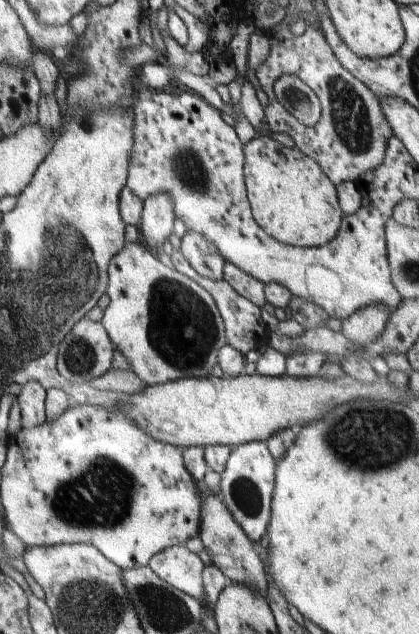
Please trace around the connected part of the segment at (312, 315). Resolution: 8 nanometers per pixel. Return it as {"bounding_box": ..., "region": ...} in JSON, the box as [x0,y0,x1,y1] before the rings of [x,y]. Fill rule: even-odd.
{"bounding_box":[275,297,331,331],"region":[[[294,297],[288,307],[276,309],[275,316],[281,321],[294,319],[307,331],[327,327],[327,320],[331,318],[326,308],[303,297]]]}

